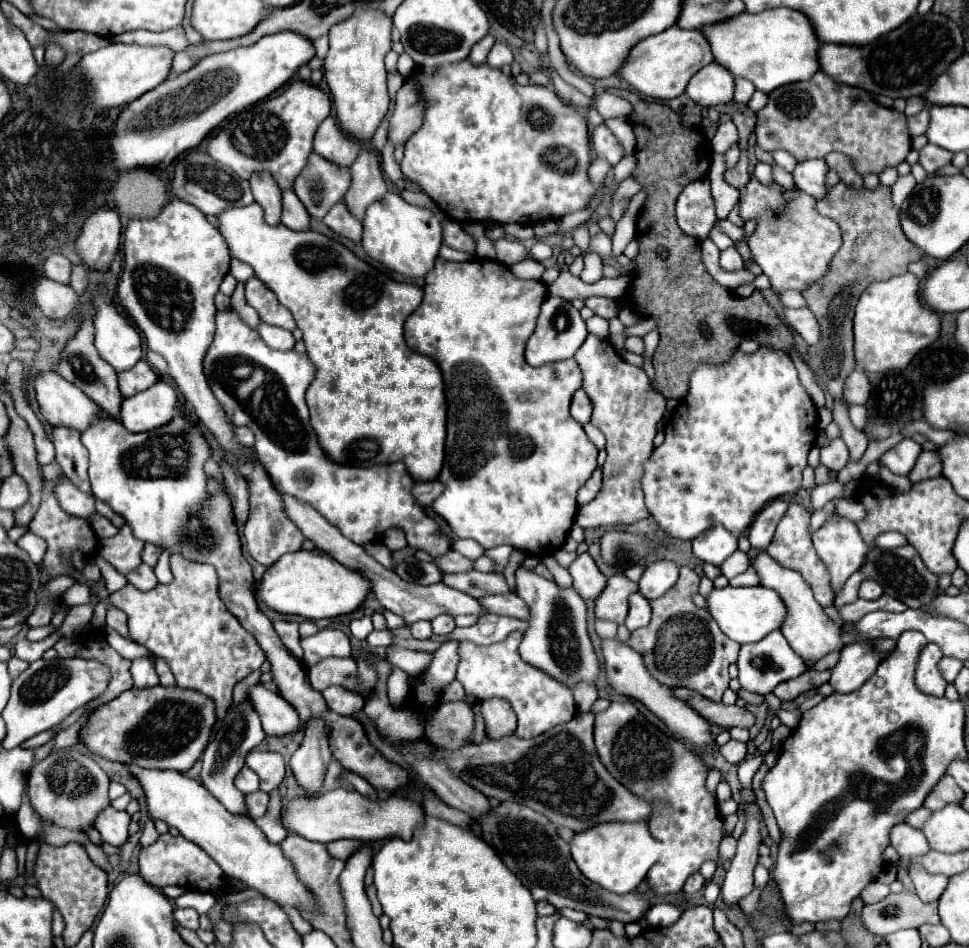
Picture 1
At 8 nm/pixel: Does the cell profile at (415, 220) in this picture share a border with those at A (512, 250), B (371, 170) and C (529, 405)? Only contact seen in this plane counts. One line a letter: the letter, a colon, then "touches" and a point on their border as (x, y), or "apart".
A: apart
B: touches (371, 204)
C: touches (432, 267)

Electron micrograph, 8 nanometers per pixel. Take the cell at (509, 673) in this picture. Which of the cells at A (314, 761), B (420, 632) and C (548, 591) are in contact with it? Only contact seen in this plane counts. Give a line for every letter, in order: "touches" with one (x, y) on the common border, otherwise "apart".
A: apart
B: apart
C: touches (539, 668)

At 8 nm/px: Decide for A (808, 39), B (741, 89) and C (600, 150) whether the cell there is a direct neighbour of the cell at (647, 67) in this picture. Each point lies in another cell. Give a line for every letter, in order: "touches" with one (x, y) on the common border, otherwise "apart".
A: touches (709, 44)
B: apart
C: apart

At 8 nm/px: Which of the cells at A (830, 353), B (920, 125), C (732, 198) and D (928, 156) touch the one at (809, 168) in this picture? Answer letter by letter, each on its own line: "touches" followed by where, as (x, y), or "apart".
A: touches (826, 197)
B: apart
C: apart
D: apart

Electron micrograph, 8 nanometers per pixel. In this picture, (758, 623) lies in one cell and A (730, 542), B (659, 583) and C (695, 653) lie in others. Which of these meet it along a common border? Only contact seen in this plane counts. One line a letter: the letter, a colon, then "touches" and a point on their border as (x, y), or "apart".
A: apart
B: apart
C: touches (720, 629)

